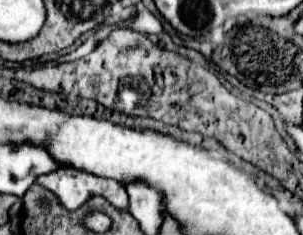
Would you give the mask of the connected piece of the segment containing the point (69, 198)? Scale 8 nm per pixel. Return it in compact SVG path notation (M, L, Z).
M60 167L52 171L52 175L42 175L36 183L48 187L70 211L84 205L90 195L102 195L116 209L128 207L128 193L124 191L124 187L120 187L118 181L74 167Z

